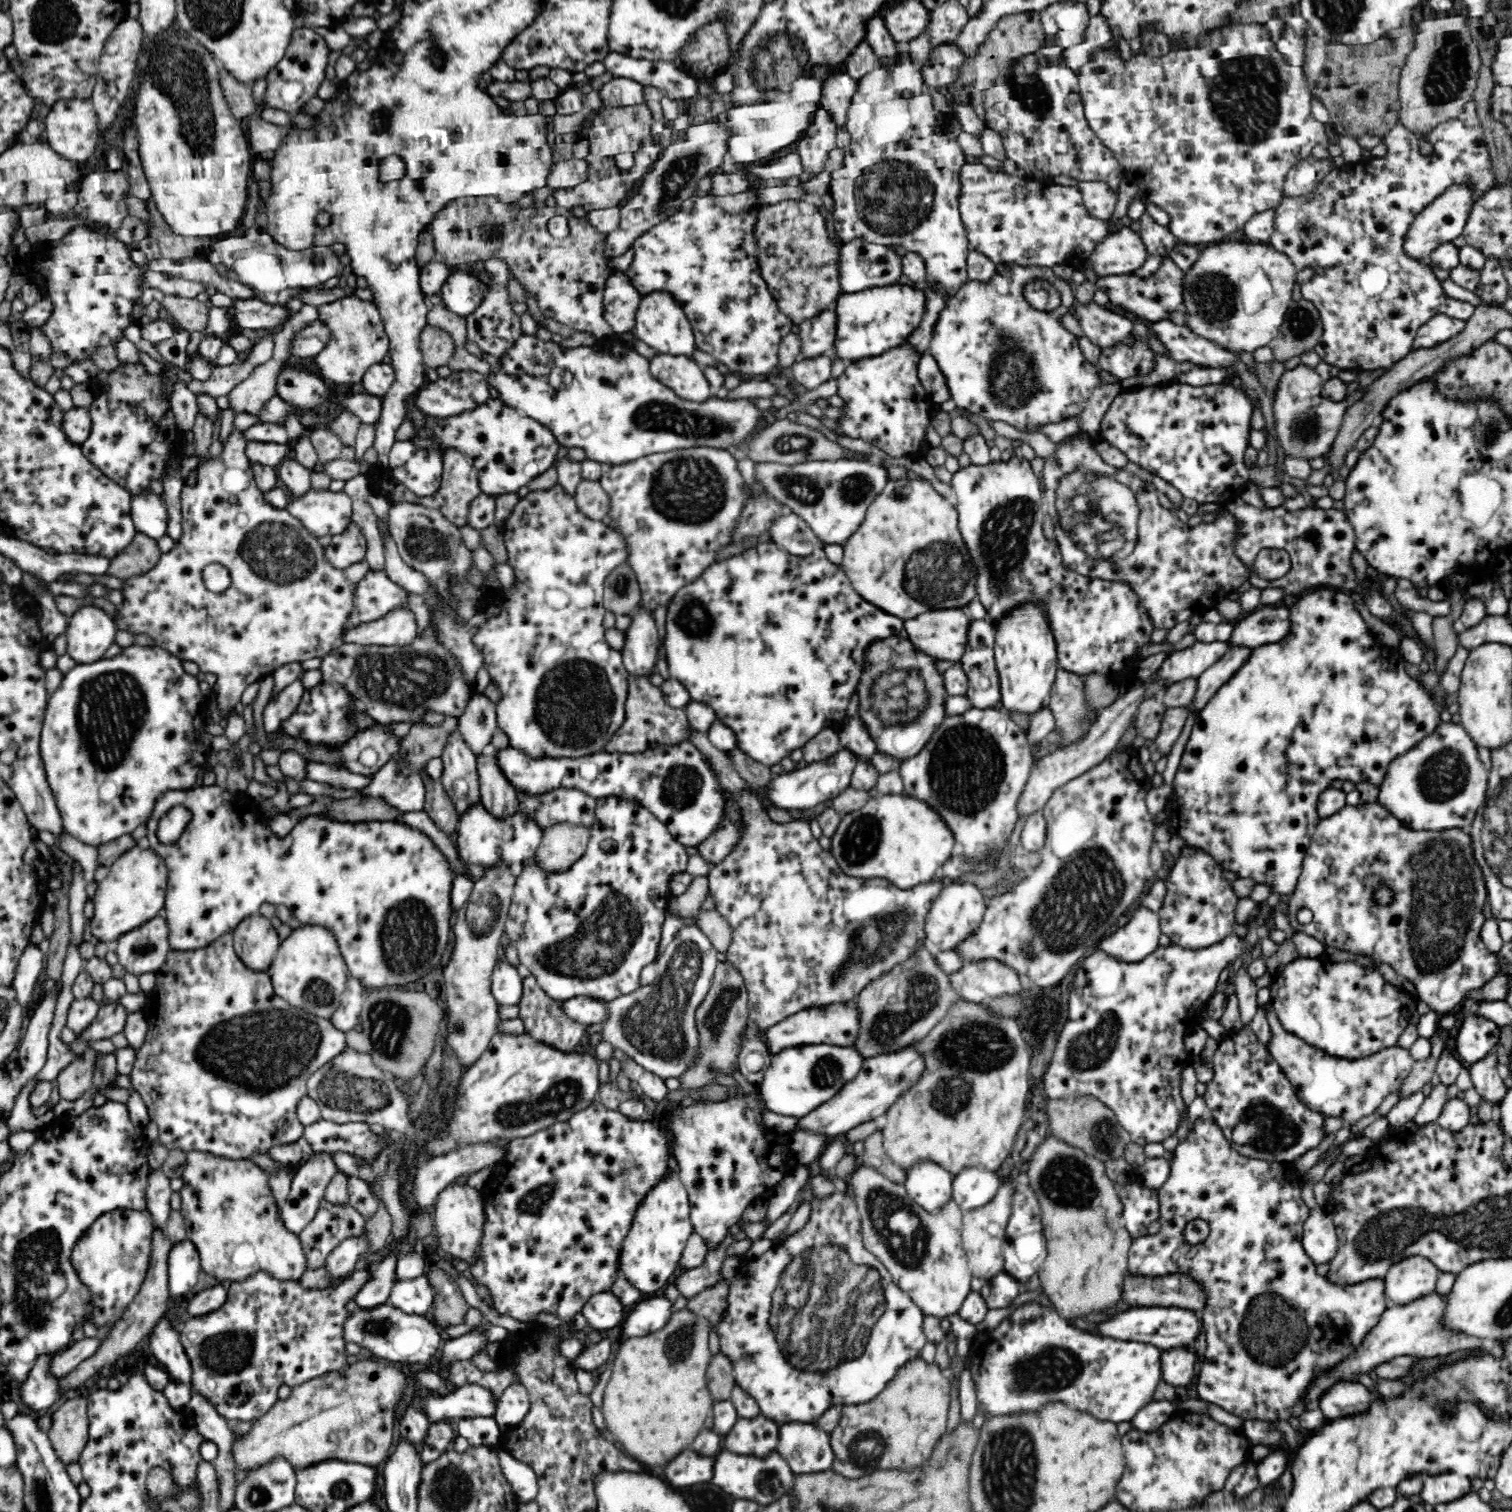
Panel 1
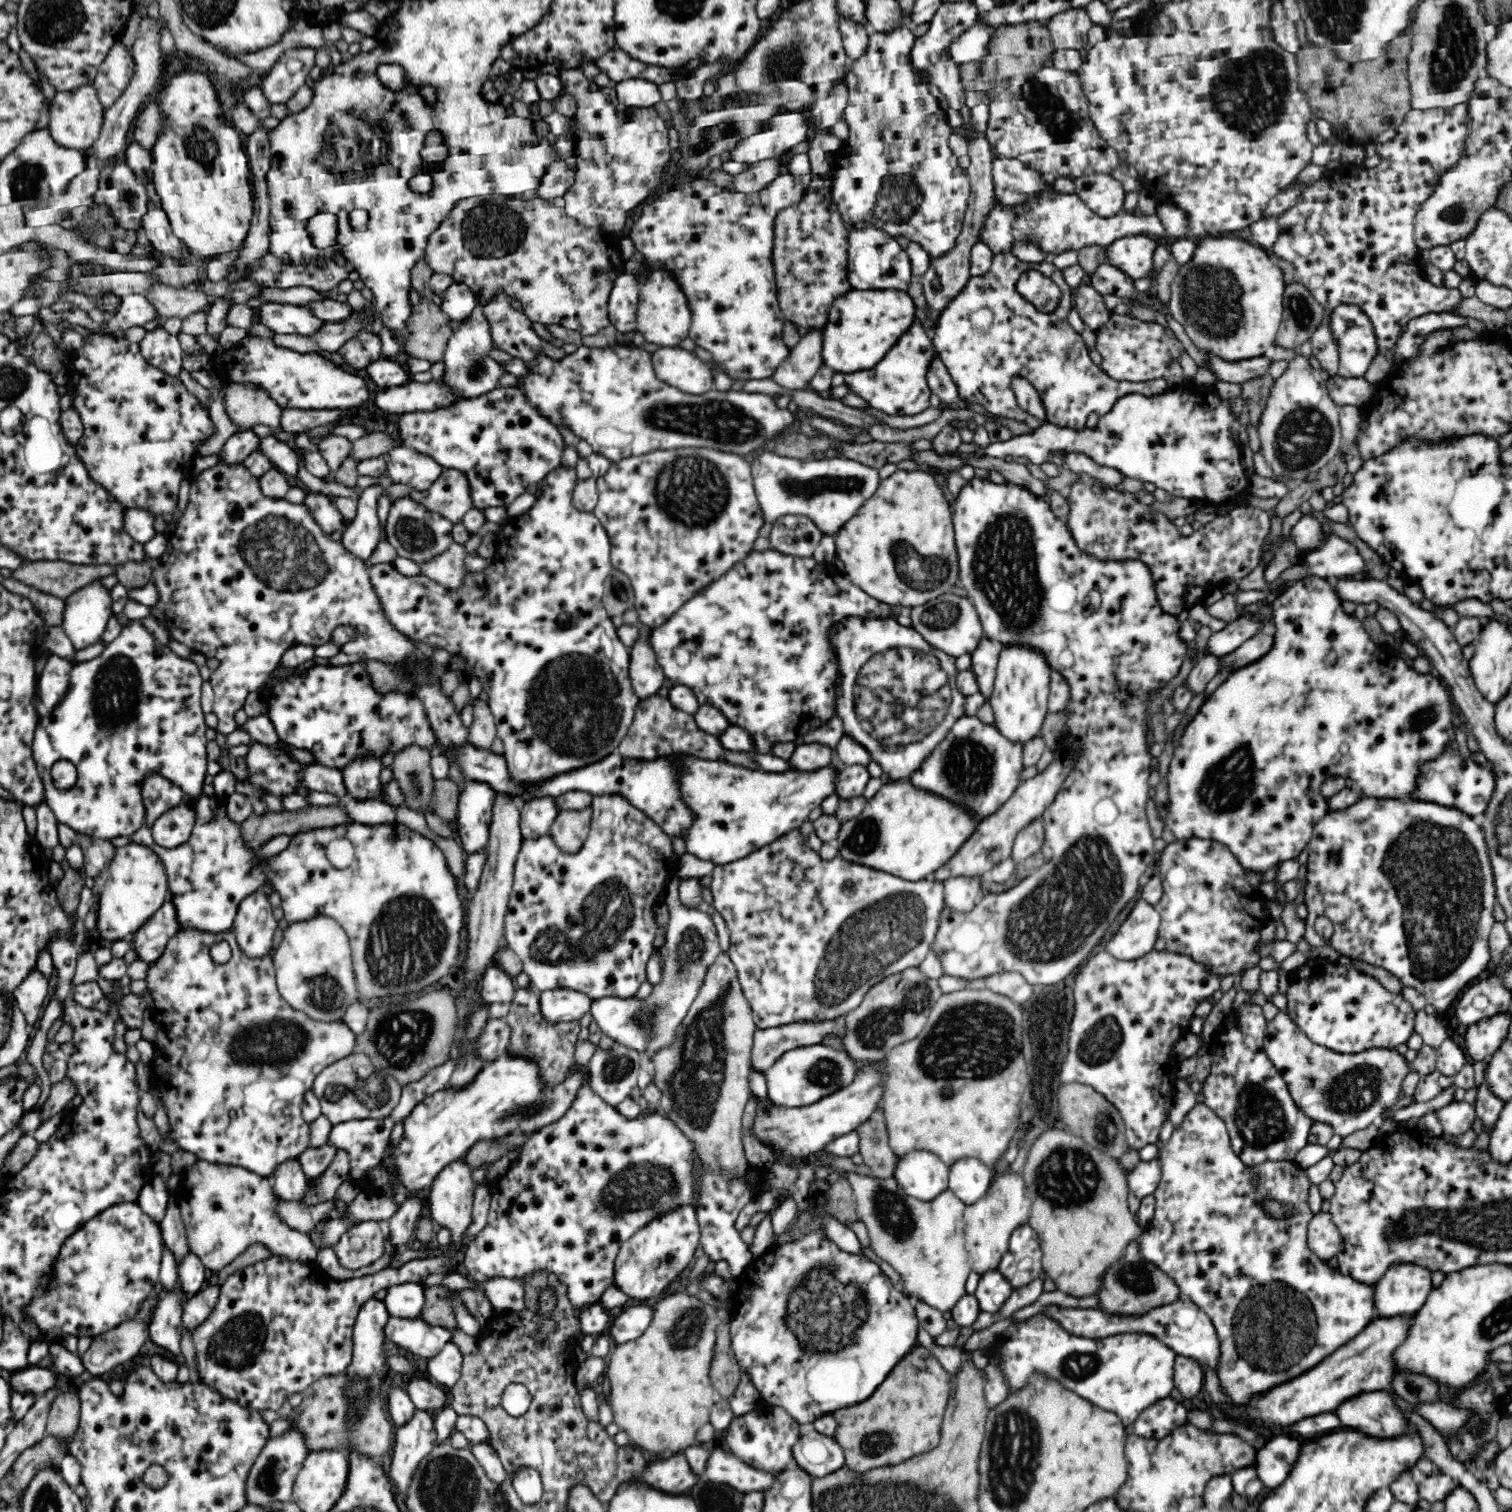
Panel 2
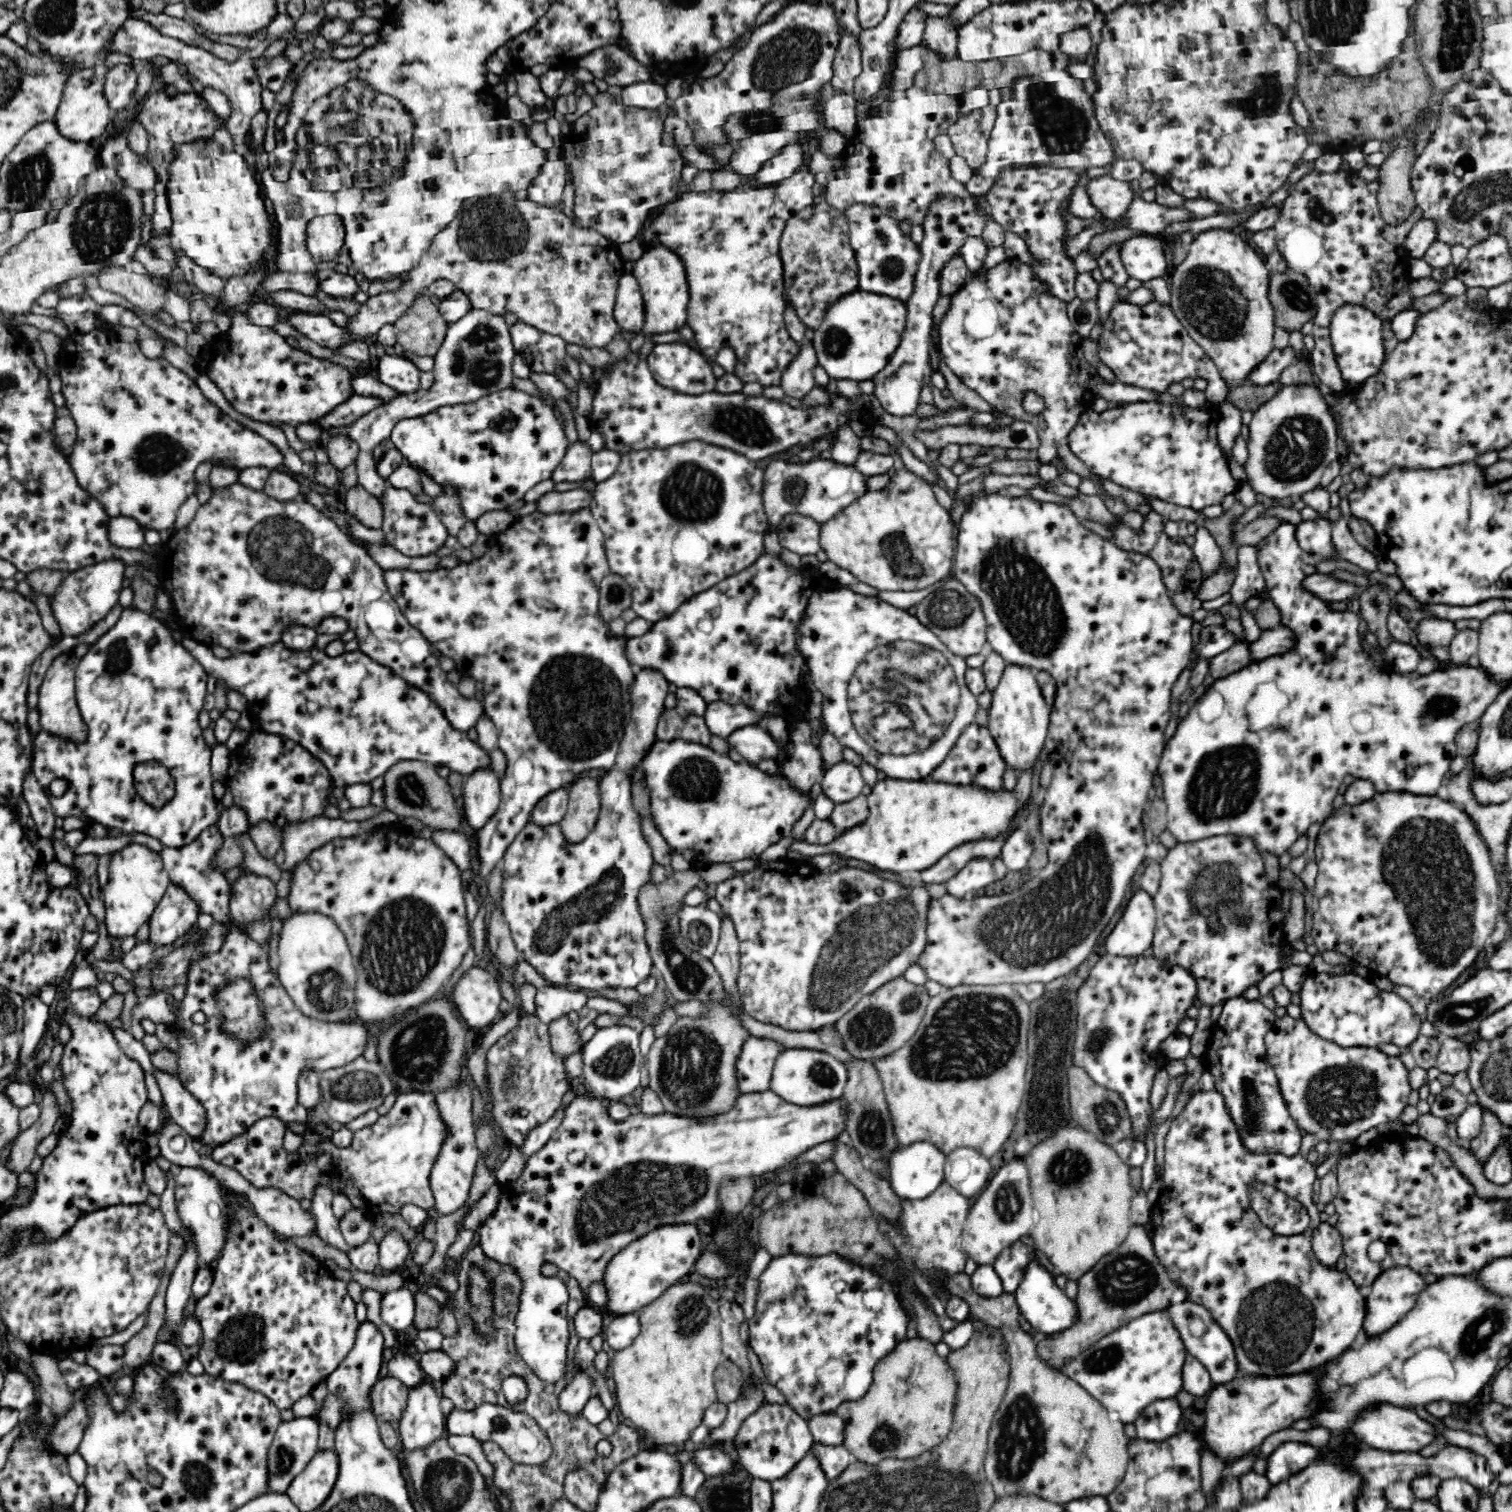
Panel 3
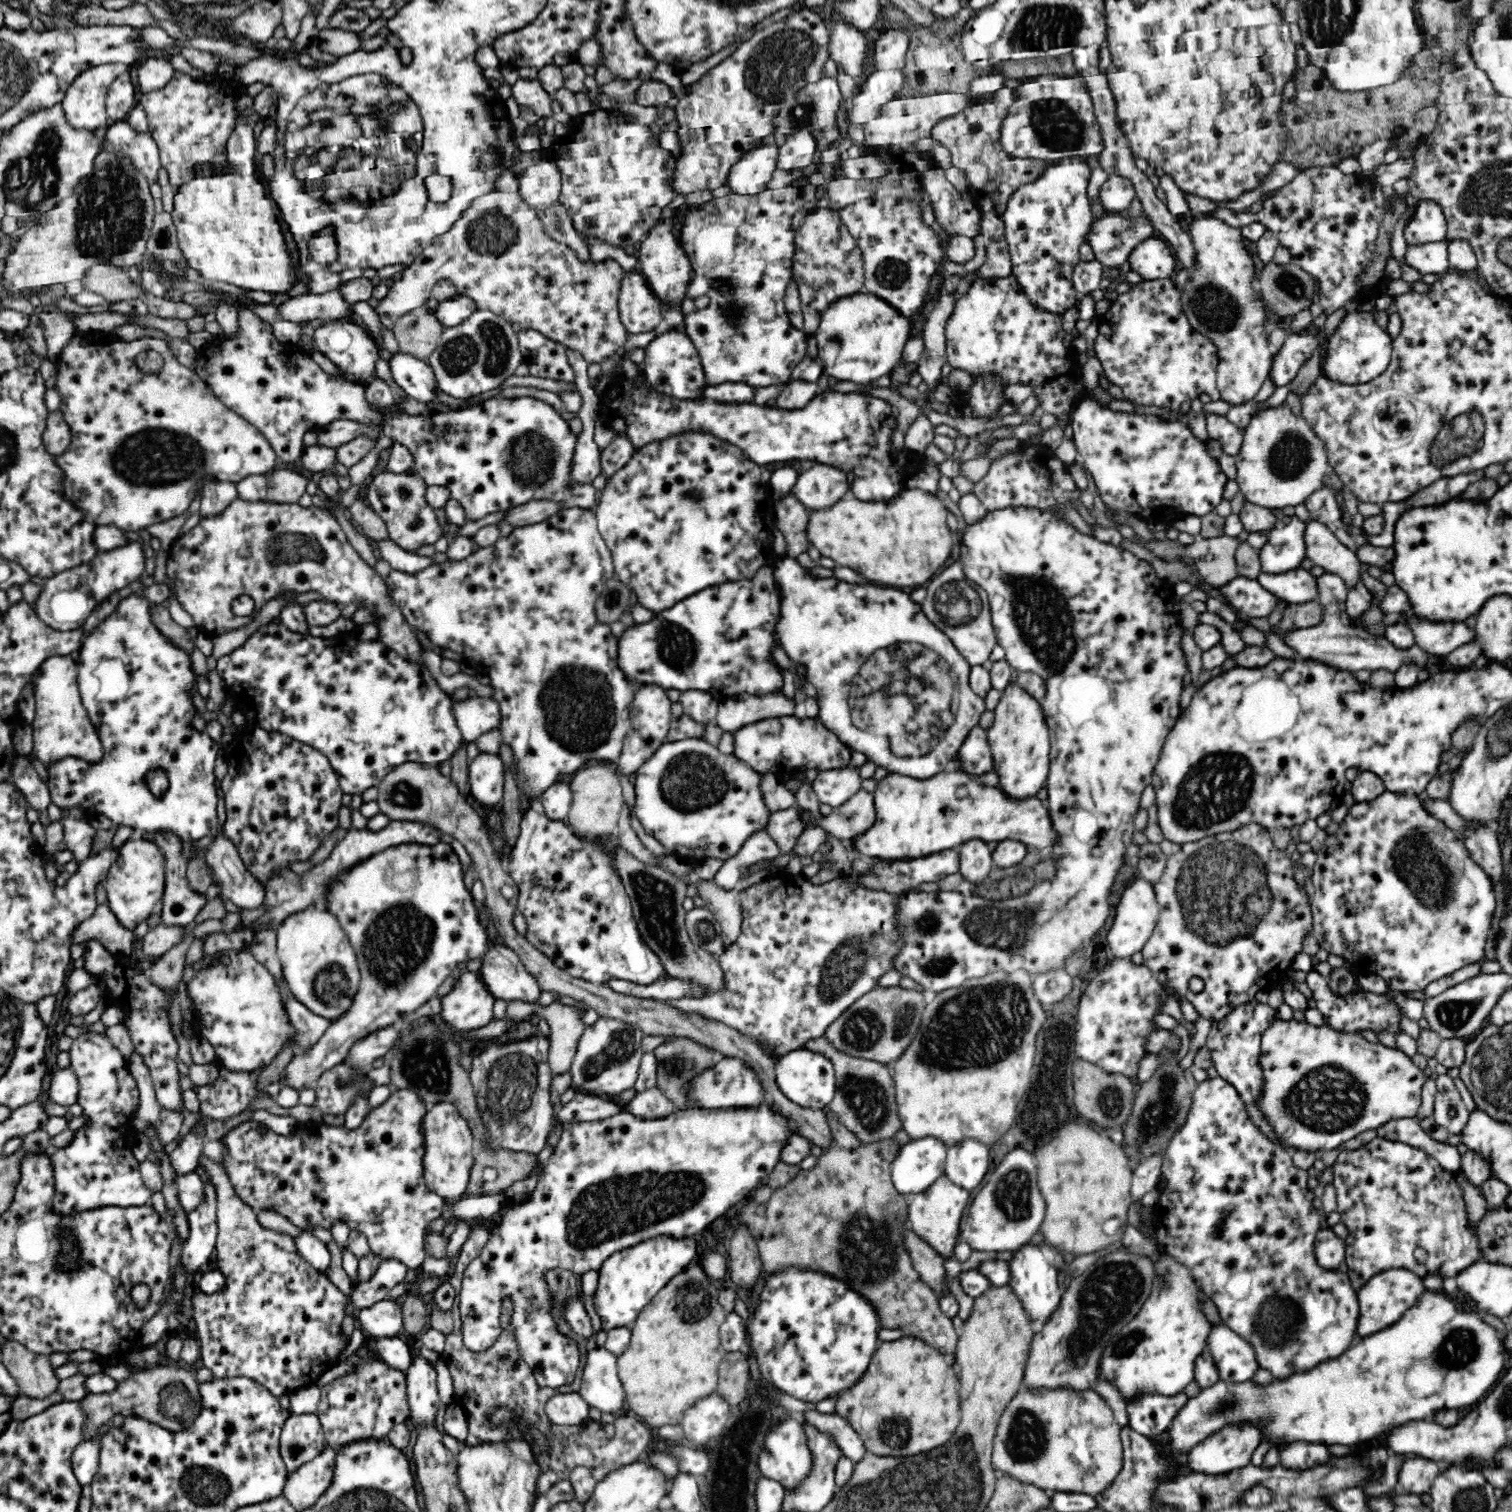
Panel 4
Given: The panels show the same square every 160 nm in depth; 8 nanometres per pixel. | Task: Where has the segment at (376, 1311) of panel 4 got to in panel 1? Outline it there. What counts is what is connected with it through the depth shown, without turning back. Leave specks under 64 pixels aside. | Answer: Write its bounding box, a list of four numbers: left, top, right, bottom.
[387,1274,434,1318]

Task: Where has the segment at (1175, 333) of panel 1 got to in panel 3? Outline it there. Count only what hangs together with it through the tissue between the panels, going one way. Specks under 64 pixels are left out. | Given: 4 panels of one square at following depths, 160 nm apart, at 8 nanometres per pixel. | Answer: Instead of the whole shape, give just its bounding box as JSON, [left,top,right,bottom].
[1246,345,1295,386]

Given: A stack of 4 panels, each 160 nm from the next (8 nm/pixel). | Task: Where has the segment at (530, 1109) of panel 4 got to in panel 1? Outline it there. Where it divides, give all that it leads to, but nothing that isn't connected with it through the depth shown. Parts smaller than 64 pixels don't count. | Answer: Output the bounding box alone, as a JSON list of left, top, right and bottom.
[517,963,588,1052]

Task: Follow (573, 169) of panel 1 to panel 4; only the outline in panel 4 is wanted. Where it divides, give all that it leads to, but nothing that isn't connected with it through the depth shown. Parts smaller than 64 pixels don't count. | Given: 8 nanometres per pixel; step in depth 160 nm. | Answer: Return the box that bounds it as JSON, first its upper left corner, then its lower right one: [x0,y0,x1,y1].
[518,158,562,210]

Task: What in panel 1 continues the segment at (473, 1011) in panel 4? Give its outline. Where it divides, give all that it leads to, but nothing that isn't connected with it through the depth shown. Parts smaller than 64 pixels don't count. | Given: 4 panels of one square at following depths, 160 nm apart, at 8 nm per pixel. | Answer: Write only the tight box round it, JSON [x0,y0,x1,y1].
[491,955,523,1006]

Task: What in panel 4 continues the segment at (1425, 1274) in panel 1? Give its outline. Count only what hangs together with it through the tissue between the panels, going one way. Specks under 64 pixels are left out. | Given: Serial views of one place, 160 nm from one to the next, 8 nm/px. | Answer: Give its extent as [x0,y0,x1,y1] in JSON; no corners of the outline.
[1357,1268,1425,1337]

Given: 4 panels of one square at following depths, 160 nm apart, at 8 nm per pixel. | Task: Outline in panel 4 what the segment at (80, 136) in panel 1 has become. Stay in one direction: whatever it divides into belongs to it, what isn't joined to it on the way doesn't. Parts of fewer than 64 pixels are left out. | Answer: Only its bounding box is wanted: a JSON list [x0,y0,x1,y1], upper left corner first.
[61,63,129,132]

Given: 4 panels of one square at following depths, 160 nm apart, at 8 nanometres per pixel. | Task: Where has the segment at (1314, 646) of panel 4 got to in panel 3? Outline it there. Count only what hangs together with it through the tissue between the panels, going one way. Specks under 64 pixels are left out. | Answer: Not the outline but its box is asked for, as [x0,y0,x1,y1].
[1248,625,1294,662]

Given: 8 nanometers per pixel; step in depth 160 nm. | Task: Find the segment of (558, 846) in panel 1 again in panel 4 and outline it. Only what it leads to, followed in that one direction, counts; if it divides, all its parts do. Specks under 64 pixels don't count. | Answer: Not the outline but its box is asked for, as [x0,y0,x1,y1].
[564,766,622,841]

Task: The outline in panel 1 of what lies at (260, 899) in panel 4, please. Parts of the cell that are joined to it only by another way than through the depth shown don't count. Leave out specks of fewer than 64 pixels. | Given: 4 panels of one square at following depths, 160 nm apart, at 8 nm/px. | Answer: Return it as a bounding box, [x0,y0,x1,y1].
[232,912,281,972]

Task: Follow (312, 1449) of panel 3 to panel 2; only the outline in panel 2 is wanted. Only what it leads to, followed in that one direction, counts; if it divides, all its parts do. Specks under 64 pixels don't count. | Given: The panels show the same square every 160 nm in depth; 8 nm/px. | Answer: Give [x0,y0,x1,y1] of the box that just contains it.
[246,1431,309,1506]

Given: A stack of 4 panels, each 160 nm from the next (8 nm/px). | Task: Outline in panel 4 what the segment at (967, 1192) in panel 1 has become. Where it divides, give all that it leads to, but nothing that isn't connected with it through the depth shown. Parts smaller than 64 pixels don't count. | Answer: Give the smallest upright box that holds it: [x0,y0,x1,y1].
[944,1139,988,1191]

